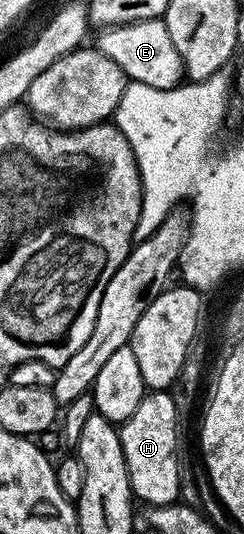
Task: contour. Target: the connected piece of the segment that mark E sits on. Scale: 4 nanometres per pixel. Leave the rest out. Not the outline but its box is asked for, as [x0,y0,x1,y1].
[95,20,185,89]

